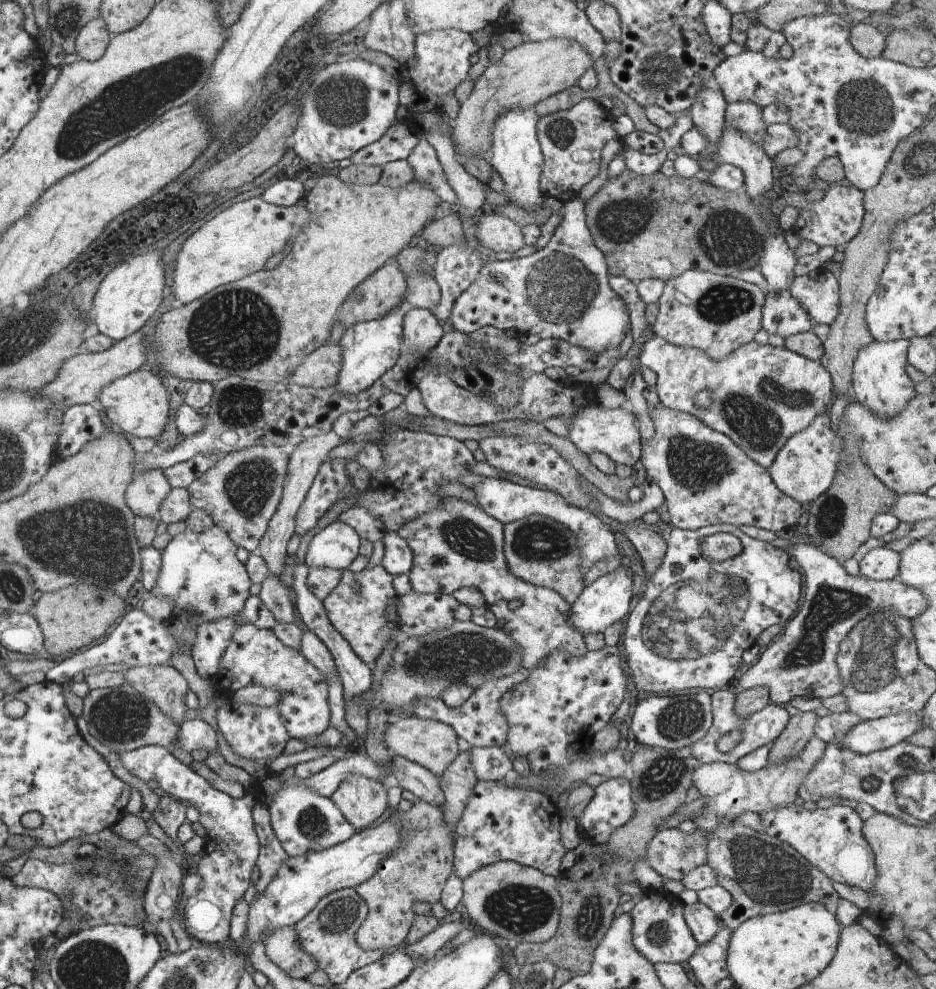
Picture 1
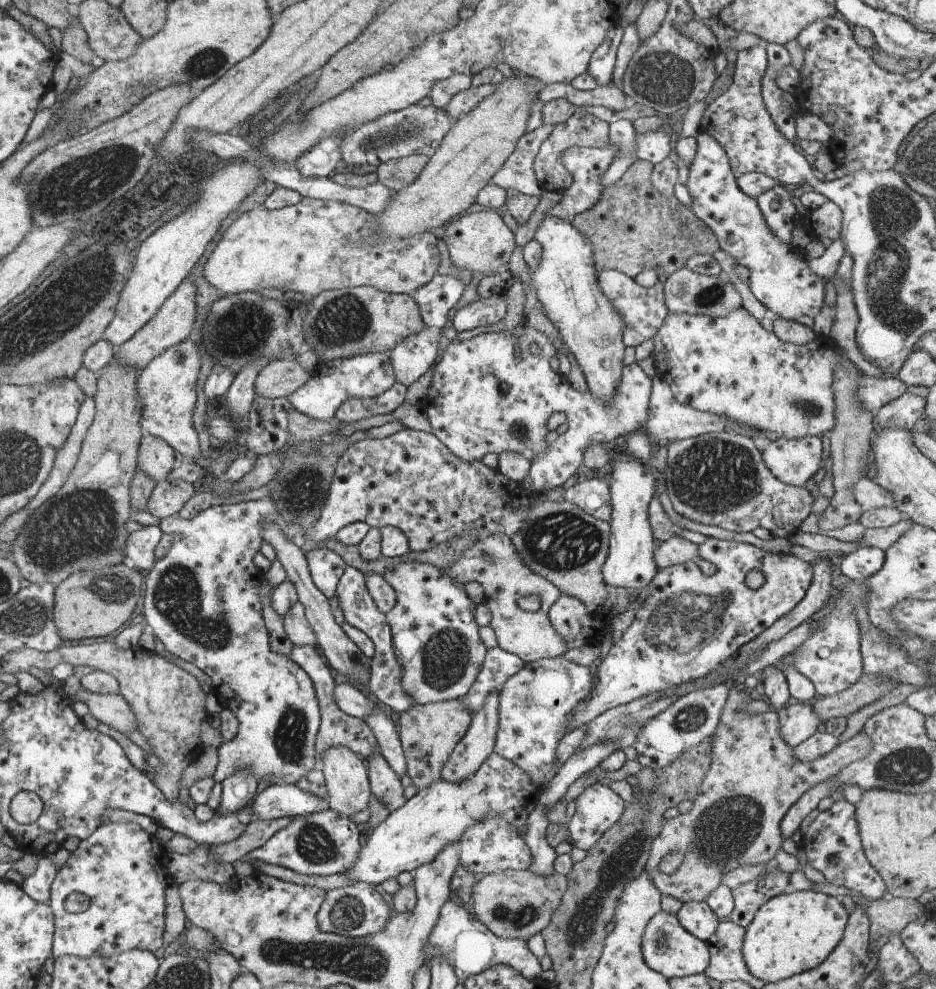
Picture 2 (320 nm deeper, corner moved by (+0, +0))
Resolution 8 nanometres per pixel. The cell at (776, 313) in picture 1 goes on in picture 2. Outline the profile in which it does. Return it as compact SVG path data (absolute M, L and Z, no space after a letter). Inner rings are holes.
M695 131L695 139L697 153L686 184L693 198L692 212L711 228L719 248L748 268L750 290L766 306L769 315L793 321L803 314L814 318L826 305L827 280L811 271L808 257L802 251L782 242L768 228L757 200L744 194L737 185L737 177L720 143L706 132Z

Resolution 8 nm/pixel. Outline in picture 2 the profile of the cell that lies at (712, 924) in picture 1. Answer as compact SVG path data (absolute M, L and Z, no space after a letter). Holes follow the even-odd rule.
M706 901L684 903L676 915L684 930L703 941L707 941L720 924Z

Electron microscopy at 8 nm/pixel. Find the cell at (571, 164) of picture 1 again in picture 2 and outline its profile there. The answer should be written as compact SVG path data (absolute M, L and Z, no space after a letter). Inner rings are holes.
M583 108L578 110L566 121L557 124L548 138L542 143L534 161L534 172L542 190L555 193L566 191L572 184L572 176L561 161L562 153L570 147L602 148L609 144L609 123L592 116Z

